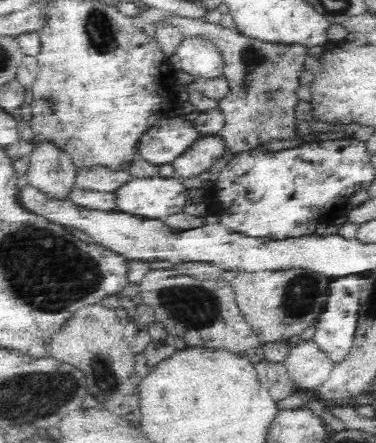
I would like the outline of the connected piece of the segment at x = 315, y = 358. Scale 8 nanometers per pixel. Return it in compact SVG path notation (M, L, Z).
M309 334L294 340L283 363L295 386L312 392L327 381L336 366Z

